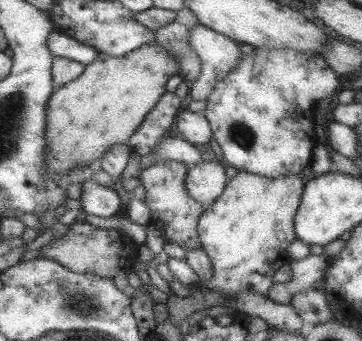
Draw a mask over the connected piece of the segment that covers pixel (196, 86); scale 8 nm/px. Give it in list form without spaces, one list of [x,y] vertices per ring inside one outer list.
[[[201,23],[189,27],[189,44],[201,58],[201,75],[192,82],[190,93],[193,100],[207,100],[215,85],[237,65],[243,52],[237,41]]]

